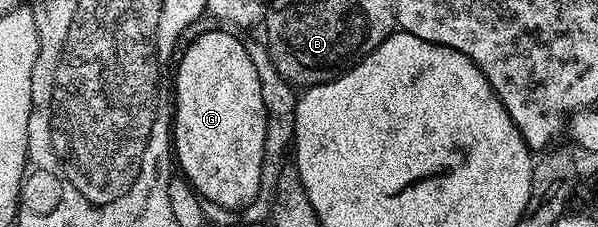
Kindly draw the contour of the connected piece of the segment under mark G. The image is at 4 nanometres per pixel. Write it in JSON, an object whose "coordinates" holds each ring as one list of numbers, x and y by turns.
{"coordinates":[[221,30,225,32,205,32,202,36,197,36,193,40,193,44,189,44,185,48,185,53,180,53,179,59,175,64,175,111,171,116,171,144,175,149,175,160,181,163,184,179,188,180,197,191,202,201,208,202,210,205,218,204,221,208,235,208,235,210,245,209,249,203,255,200,259,194,260,167,263,166,264,156,264,134,267,130,267,118,265,117,265,108,263,104,262,91,260,89,258,71,251,62,251,57,245,49,246,41,240,39,237,35,229,30]]}

